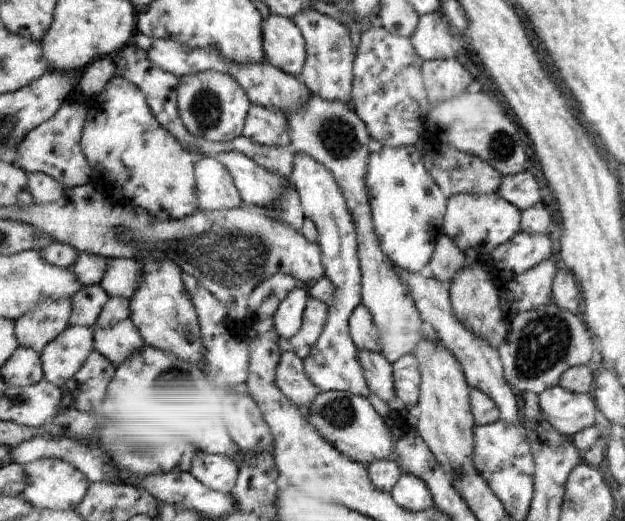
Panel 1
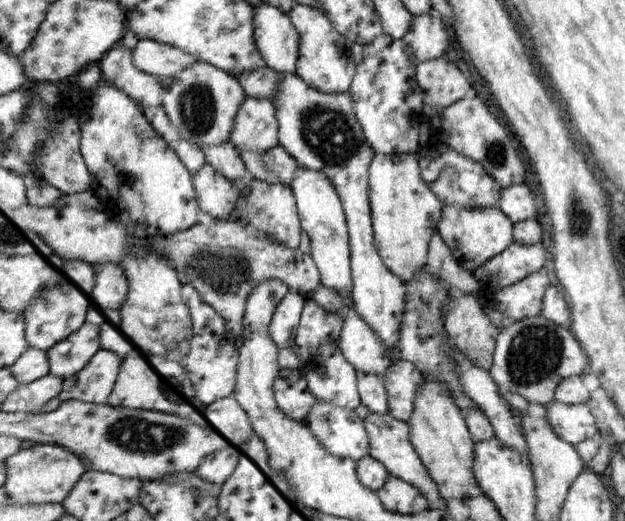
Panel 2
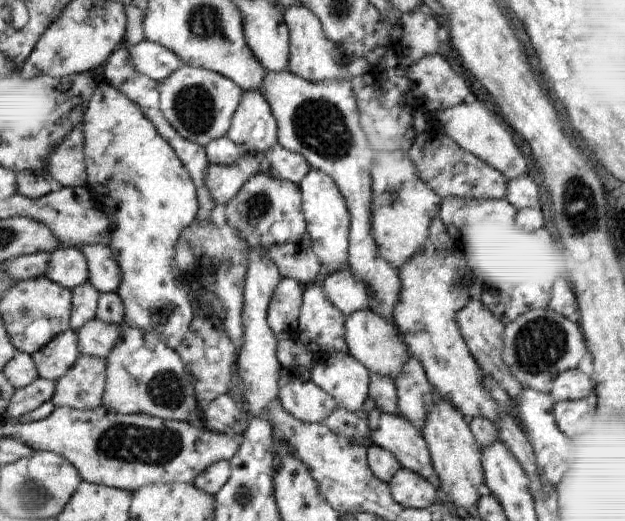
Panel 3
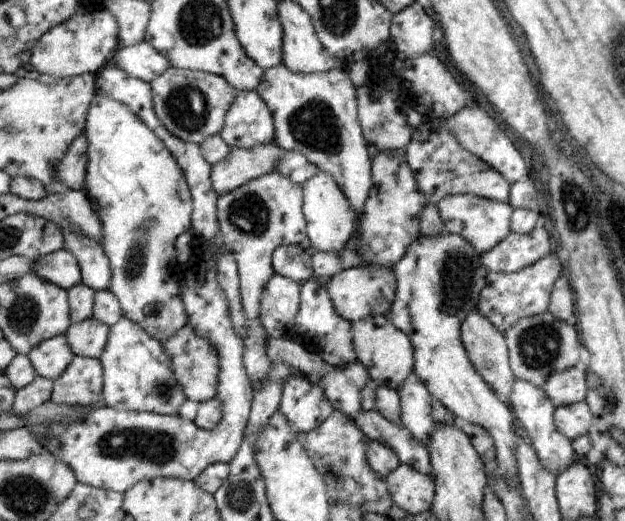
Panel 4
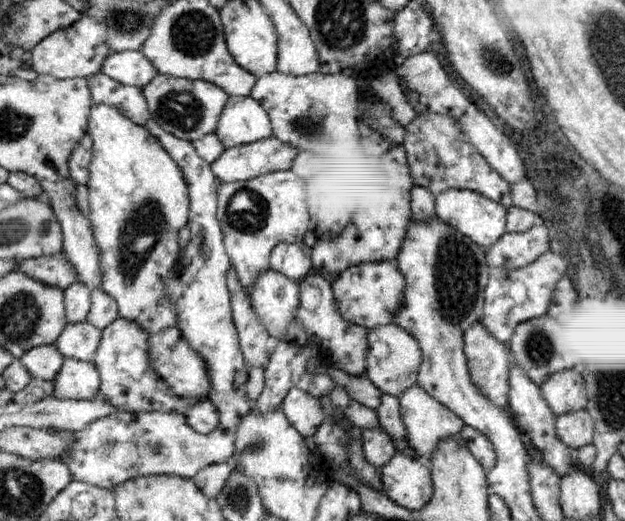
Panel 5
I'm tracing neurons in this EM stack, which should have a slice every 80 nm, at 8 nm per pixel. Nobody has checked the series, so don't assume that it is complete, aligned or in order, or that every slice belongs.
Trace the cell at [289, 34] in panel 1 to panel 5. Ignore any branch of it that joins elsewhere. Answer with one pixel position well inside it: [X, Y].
[250, 37]

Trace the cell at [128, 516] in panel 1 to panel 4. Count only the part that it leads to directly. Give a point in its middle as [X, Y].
[107, 514]

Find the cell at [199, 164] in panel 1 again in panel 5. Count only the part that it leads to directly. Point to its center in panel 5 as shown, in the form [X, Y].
[240, 163]

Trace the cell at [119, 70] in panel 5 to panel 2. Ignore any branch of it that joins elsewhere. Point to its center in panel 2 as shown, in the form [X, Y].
[160, 59]

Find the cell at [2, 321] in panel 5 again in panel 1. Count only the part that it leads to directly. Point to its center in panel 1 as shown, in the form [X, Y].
[37, 328]

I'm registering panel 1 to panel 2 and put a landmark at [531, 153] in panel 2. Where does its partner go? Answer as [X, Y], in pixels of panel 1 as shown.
[535, 146]

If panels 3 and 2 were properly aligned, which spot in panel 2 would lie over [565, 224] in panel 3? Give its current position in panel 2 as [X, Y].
[559, 238]

